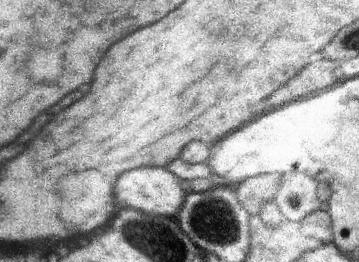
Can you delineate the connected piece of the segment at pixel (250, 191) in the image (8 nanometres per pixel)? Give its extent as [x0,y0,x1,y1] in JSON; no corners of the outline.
[234,176,280,216]

